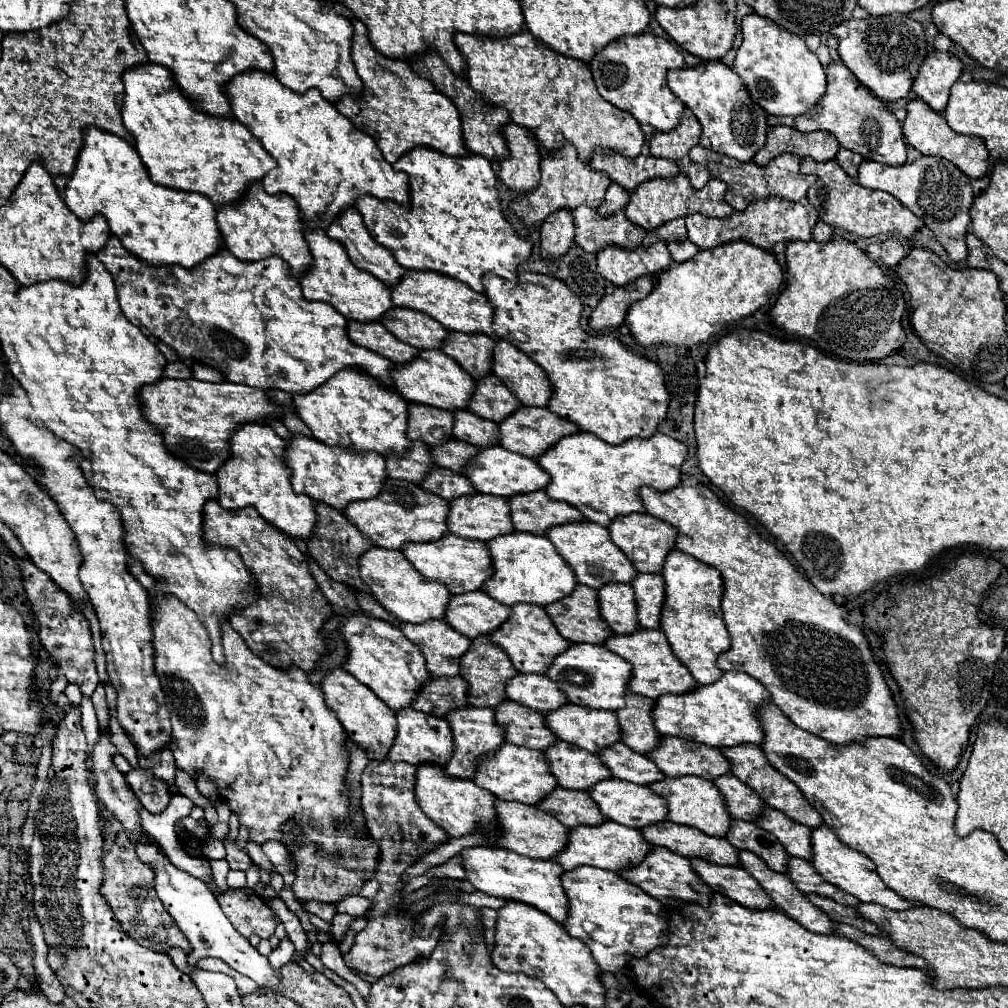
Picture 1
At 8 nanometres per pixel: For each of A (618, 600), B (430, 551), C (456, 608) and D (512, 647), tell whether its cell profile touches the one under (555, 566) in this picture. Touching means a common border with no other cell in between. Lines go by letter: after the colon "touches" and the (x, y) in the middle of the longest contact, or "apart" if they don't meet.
A: apart
B: touches (492, 565)
C: touches (495, 599)
D: touches (529, 603)

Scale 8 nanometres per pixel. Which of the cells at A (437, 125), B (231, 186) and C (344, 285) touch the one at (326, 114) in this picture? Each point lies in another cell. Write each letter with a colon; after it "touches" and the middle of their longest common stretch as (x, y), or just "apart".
A: touches (363, 132)
B: touches (259, 144)
C: touches (317, 229)

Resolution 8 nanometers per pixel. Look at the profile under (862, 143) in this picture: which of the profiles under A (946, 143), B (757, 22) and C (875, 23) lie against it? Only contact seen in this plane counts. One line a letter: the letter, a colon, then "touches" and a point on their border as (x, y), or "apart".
A: touches (902, 133)
B: touches (819, 97)
C: touches (861, 83)

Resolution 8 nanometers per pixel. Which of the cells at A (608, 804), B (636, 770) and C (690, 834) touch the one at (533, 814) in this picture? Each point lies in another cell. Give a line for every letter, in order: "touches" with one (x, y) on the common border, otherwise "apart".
A: apart
B: apart
C: apart

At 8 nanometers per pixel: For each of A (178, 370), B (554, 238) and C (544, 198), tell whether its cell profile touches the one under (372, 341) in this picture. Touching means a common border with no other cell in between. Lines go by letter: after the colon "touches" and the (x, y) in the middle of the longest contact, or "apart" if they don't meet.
A: apart
B: apart
C: apart

